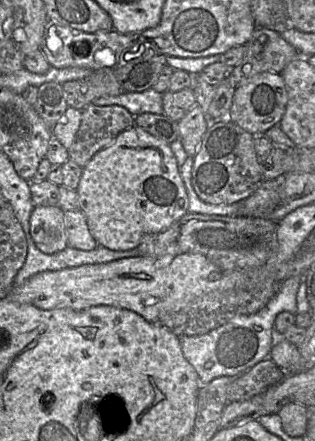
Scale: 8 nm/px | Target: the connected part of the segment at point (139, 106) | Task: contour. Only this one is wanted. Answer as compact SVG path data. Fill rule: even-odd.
M153 88L143 92L122 93L117 96L98 97L92 101L98 106L120 105L134 117L143 113L164 114L162 94Z

